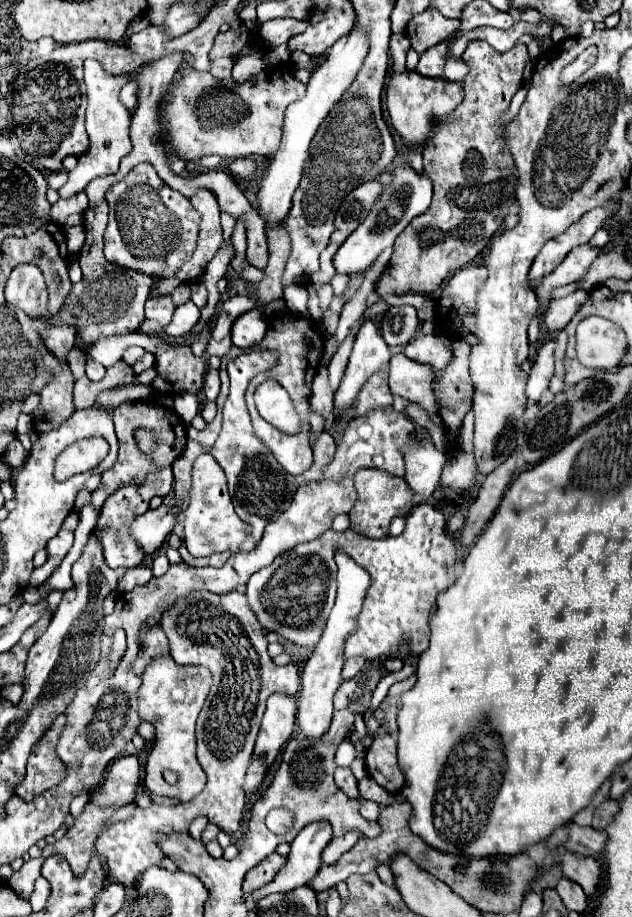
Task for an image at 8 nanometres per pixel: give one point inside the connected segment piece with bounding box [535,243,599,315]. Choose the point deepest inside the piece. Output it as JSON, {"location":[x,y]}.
{"location":[575,265]}

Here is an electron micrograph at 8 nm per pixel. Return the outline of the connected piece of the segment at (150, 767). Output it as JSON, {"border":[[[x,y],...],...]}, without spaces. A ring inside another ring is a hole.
{"border":[[[163,655],[149,663],[141,679],[143,685],[137,693],[137,711],[143,721],[149,721],[155,727],[155,745],[145,767],[145,787],[155,795],[191,801],[203,791],[207,781],[195,757],[195,721],[213,683],[211,671],[207,667],[183,667],[177,665],[171,655]],[[165,769],[171,769],[179,775],[175,785],[169,785],[163,779]]]}

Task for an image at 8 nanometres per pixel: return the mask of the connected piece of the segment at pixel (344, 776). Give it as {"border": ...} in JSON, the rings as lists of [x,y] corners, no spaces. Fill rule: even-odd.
{"border":[[[337,767],[335,771],[335,783],[337,787],[347,795],[347,797],[357,797],[359,799],[359,789],[357,789],[357,779],[355,775],[351,773],[351,769],[347,767]]]}

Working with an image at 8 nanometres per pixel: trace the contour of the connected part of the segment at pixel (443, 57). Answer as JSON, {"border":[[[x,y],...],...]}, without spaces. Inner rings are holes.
{"border":[[[443,39],[443,43],[437,43],[435,47],[427,49],[417,63],[417,73],[425,75],[425,77],[441,77],[443,75],[443,67],[447,61],[447,47],[449,47],[451,39]]]}

